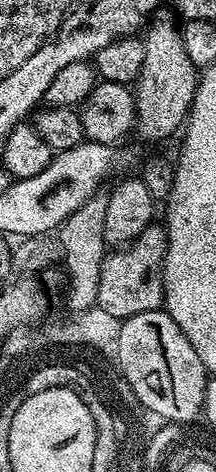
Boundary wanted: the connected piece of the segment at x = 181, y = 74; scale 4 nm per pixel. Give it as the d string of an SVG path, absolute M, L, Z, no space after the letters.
M154 18L144 28L143 67L132 88L137 121L135 135L141 139L169 139L182 130L193 107L193 94L197 91L199 69L187 57L181 27L169 19Z

